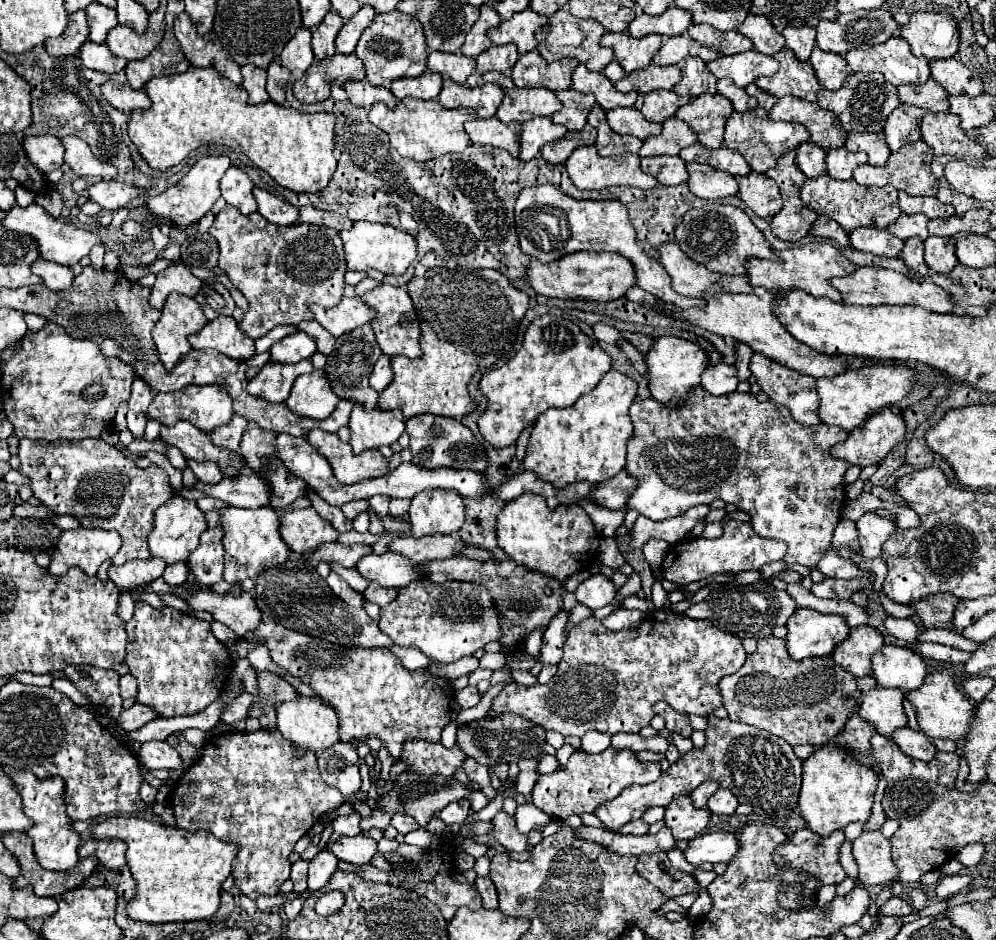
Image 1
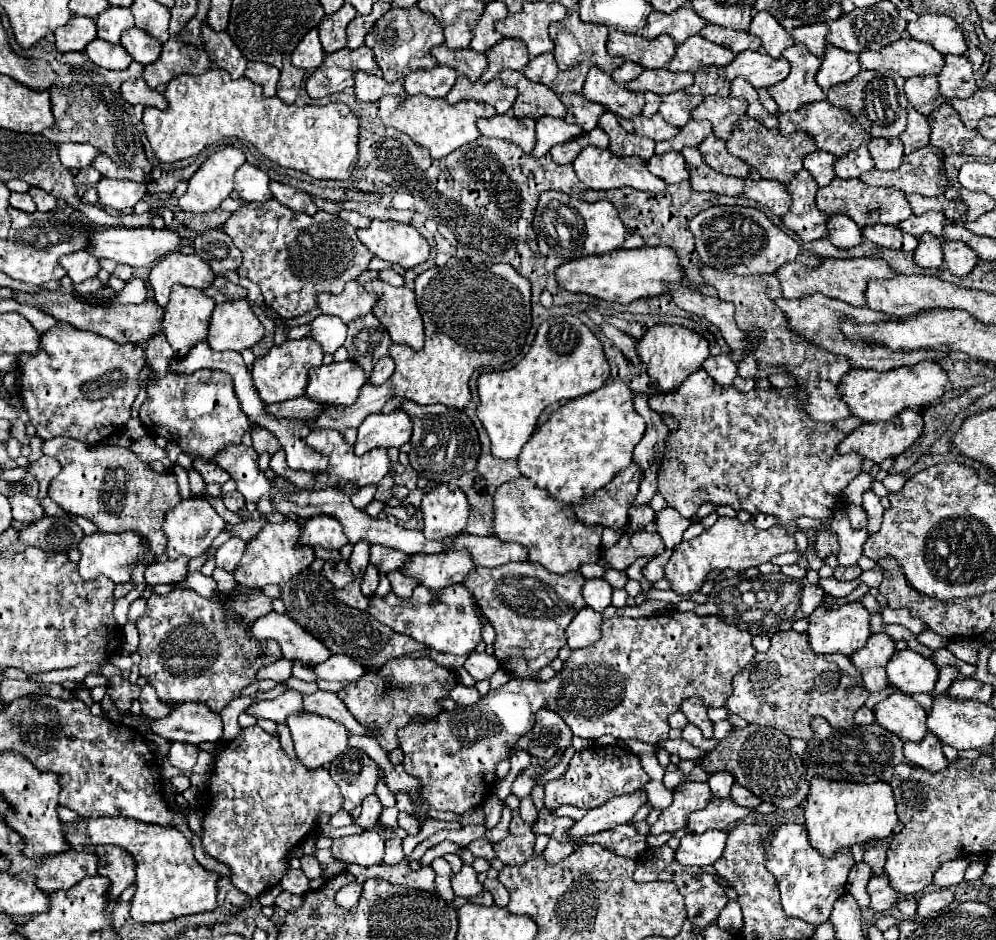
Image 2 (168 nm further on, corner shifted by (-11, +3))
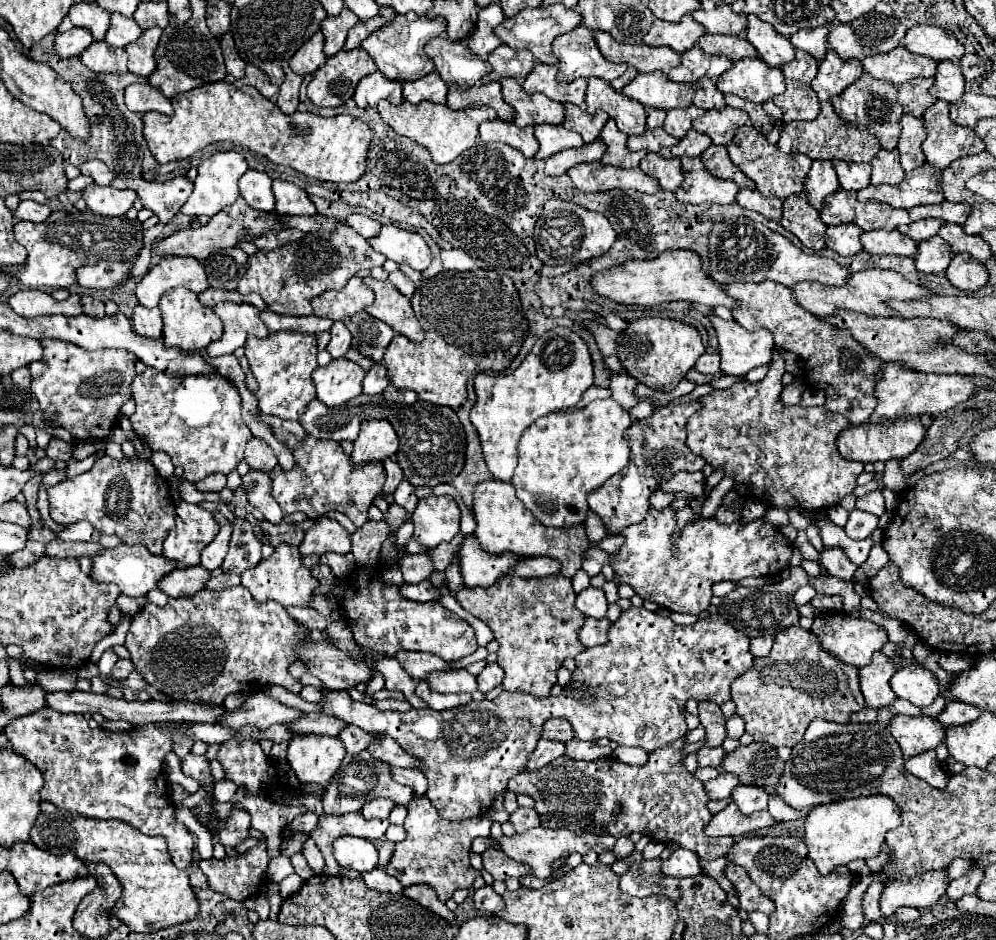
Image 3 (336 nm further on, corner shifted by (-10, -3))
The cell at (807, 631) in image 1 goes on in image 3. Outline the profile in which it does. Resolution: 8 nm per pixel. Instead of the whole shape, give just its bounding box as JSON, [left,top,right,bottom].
[812,613,888,667]

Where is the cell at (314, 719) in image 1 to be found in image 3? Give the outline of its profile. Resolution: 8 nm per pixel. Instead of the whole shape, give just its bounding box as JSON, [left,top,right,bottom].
[288,733,346,787]

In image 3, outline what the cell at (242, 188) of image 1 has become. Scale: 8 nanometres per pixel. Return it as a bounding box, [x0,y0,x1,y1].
[240,169,276,211]

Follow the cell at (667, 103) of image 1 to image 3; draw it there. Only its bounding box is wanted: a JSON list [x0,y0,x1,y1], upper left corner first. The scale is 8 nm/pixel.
[664,107,694,137]

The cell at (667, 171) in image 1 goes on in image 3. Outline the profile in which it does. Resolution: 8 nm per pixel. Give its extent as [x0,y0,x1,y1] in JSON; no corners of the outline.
[640,153,682,191]

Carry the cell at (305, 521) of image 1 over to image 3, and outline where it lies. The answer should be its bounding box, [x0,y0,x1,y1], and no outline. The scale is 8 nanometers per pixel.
[298,517,350,555]

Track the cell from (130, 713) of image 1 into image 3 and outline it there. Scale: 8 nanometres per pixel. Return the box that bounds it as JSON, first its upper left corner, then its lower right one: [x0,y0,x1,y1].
[214,691,302,731]

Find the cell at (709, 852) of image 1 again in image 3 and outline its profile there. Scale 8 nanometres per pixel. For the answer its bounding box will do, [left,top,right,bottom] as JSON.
[662,849,704,877]

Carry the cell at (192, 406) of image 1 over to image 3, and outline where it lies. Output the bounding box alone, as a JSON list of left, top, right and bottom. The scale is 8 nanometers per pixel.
[130,367,252,483]

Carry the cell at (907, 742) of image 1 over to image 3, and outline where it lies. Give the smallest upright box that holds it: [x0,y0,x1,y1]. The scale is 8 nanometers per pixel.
[906,751,948,789]

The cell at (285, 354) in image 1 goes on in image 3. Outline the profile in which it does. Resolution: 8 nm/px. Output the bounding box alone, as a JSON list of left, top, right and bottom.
[326,321,350,359]

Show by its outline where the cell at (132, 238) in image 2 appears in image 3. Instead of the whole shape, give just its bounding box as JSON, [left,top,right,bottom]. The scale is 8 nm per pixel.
[154,197,282,261]

